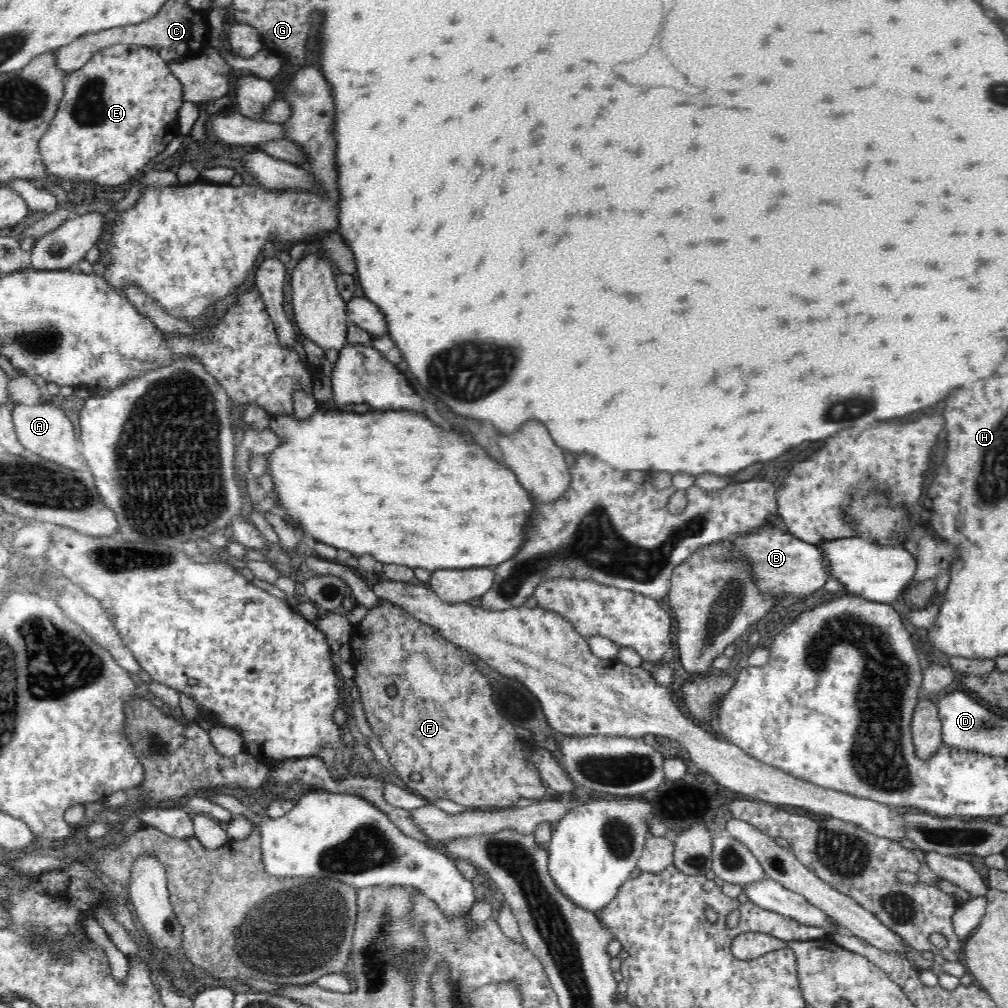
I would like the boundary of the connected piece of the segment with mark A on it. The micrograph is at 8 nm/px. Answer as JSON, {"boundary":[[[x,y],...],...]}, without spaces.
{"boundary":[[[50,400],[36,404],[36,406],[15,403],[12,410],[12,421],[14,421],[16,437],[27,451],[32,451],[42,456],[42,458],[73,470],[85,468],[84,458],[78,447],[79,442],[76,434],[74,434],[74,424],[60,408],[53,406]]]}

